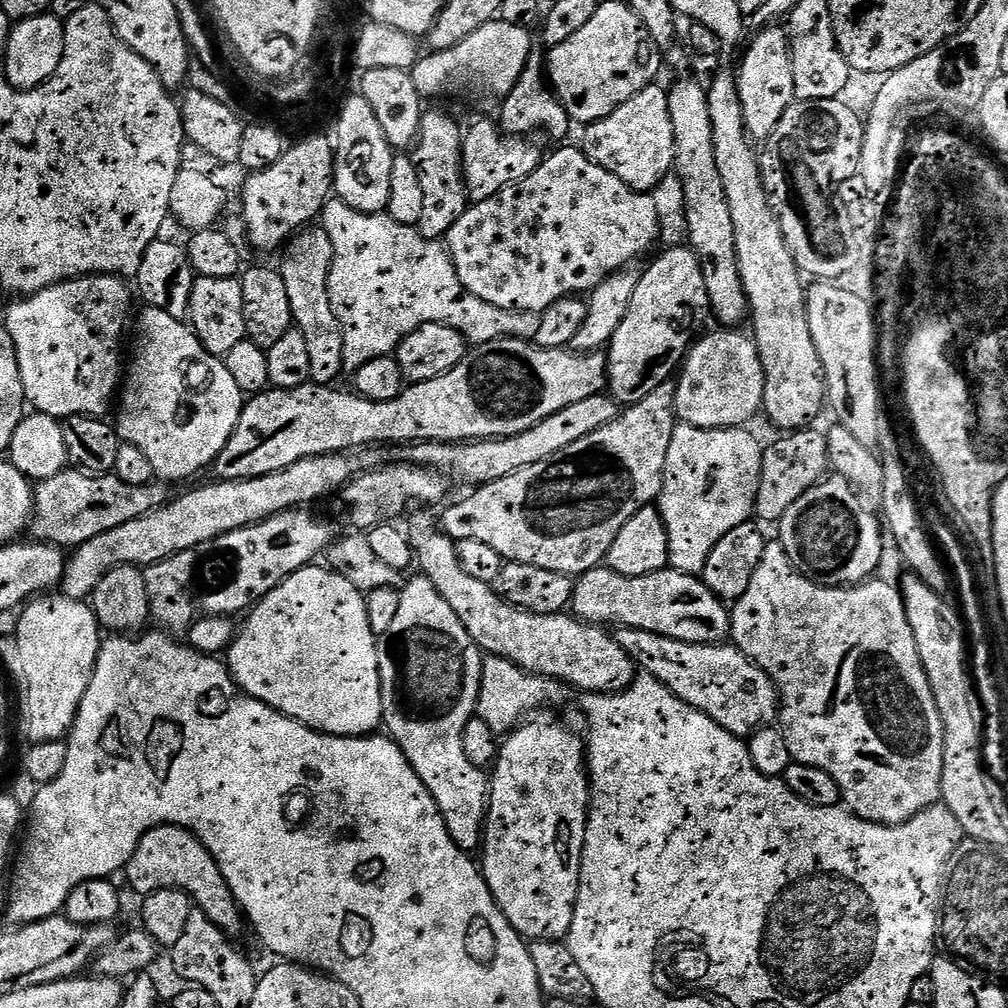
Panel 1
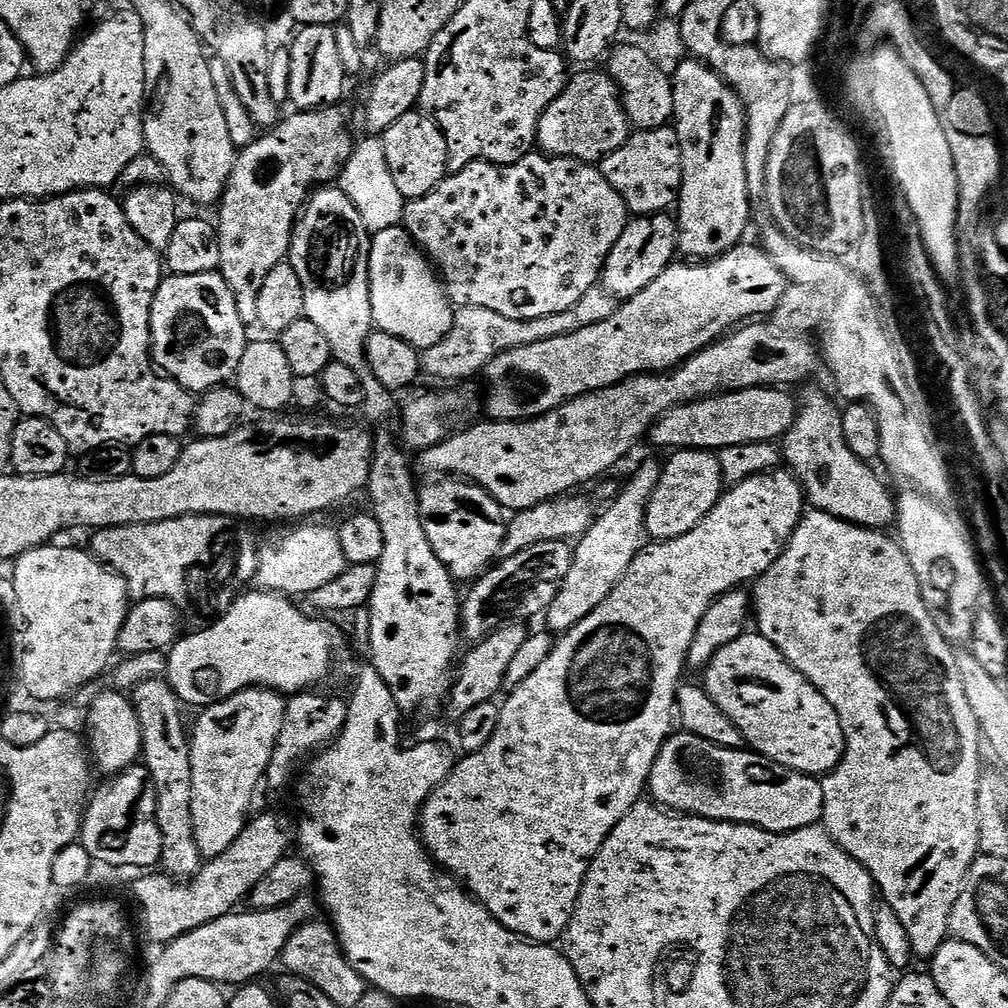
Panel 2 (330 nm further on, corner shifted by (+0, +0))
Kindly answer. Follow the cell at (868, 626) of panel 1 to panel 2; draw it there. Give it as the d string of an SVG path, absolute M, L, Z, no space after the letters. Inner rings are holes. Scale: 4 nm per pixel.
M815 510L805 511L801 516L798 526L792 532L792 536L788 539L788 544L784 548L782 555L774 562L774 566L770 566L770 570L766 570L763 576L755 581L756 596L754 592L754 624L761 636L764 636L770 642L774 642L774 646L778 646L778 650L788 663L801 672L806 677L809 684L812 684L826 698L826 702L830 702L830 706L840 716L840 725L844 727L844 739L846 747L844 749L844 757L840 760L840 765L827 776L823 777L824 785L824 818L822 821L823 827L826 829L829 836L835 840L836 845L841 848L846 854L850 854L856 861L861 864L864 869L872 876L872 883L876 885L879 895L882 897L883 903L888 904L893 908L894 913L901 919L902 926L906 930L906 938L910 942L913 953L917 957L931 958L938 949L943 946L945 940L949 939L950 933L948 923L950 922L950 914L954 910L954 902L958 902L958 894L962 890L962 882L966 878L966 874L970 870L970 866L976 860L980 852L980 835L978 834L978 786L980 785L980 777L982 769L980 769L980 744L982 745L982 733L980 723L976 717L976 709L970 702L968 697L968 688L966 687L965 677L962 675L962 668L956 665L956 656L952 653L953 645L944 639L944 636L938 630L936 625L937 619L933 612L928 609L926 602L922 598L922 590L918 586L918 578L914 574L914 566L910 566L910 562L906 558L904 549L900 547L899 539L888 537L889 533L884 530L874 528L863 528L857 524L851 524L845 520L834 518L825 512L817 512Z

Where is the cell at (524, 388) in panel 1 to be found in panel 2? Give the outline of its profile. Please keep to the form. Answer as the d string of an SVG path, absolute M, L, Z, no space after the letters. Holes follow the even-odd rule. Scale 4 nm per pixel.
M741 242L735 248L731 248L724 253L723 256L713 256L705 259L703 262L673 263L662 274L658 274L658 278L654 278L654 282L650 282L650 286L646 286L646 290L642 290L638 294L631 296L629 300L623 301L605 320L598 321L594 326L579 327L574 332L564 333L563 336L544 336L539 340L533 340L531 344L523 344L495 356L482 371L482 378L484 378L484 404L488 407L489 414L492 415L489 417L496 422L535 420L537 416L544 416L547 412L553 412L555 408L560 408L570 400L576 400L579 396L587 396L590 392L601 392L604 388L613 388L615 384L621 384L622 381L629 380L632 376L659 374L674 369L679 364L690 359L695 352L701 352L709 344L715 344L729 330L735 329L753 318L764 318L767 312L770 312L770 314L775 313L786 287L783 271L774 264L774 260L764 252L762 247L748 243Z

